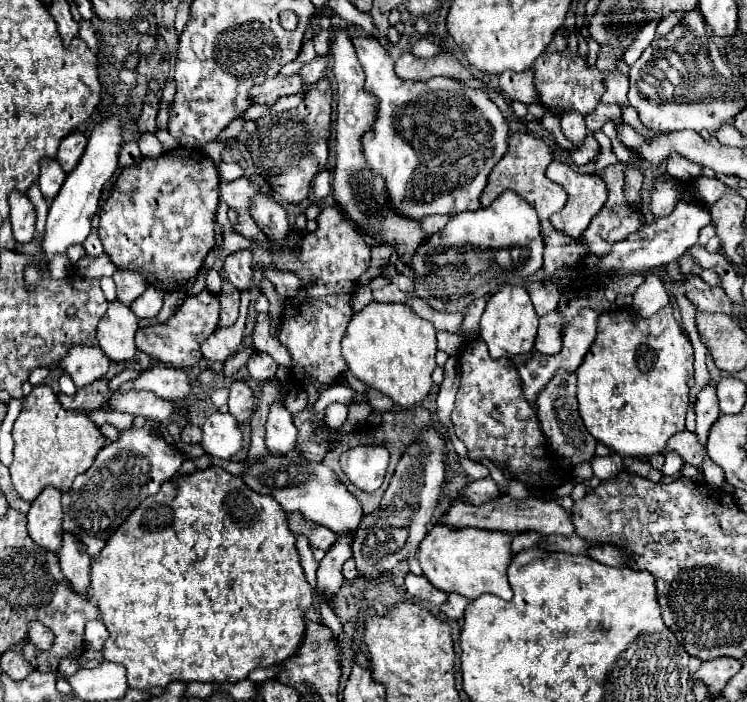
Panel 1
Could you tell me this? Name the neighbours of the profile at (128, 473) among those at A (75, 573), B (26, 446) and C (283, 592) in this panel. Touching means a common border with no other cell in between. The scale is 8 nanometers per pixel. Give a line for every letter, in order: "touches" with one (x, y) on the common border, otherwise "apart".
A: touches (80, 541)
B: touches (86, 470)
C: touches (132, 511)

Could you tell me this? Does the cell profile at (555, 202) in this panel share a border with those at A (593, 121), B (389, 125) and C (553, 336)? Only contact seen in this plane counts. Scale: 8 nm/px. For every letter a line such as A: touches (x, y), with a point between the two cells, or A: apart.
A: apart
B: touches (492, 170)
C: apart

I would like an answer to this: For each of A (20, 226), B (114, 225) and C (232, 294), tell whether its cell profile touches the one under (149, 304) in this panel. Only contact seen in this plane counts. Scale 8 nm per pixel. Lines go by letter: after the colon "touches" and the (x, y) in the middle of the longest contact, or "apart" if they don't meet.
A: apart
B: touches (156, 287)
C: apart

